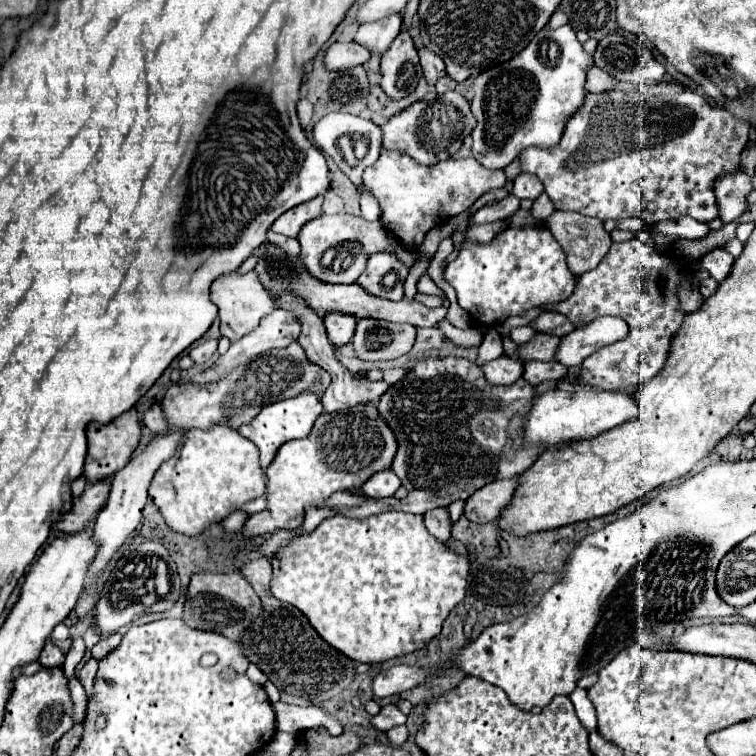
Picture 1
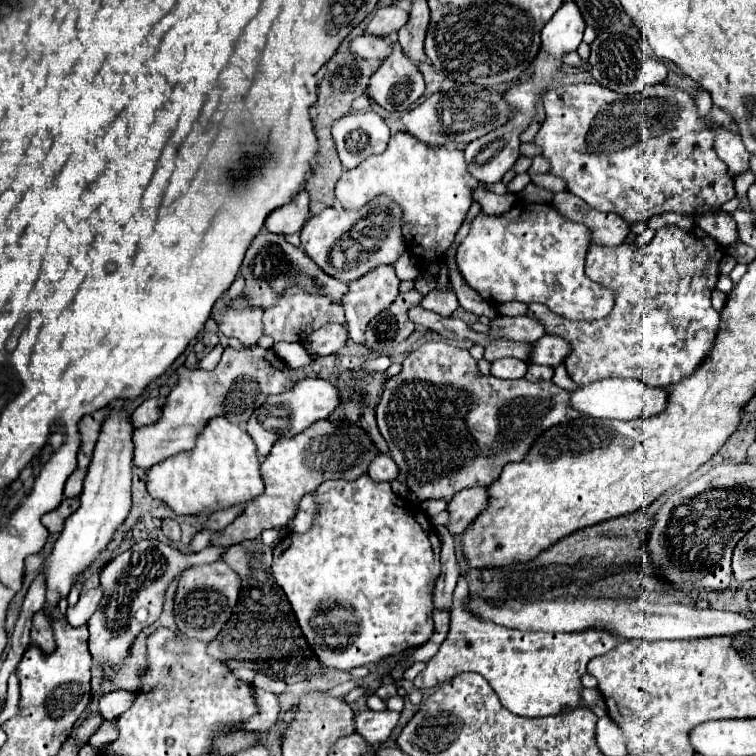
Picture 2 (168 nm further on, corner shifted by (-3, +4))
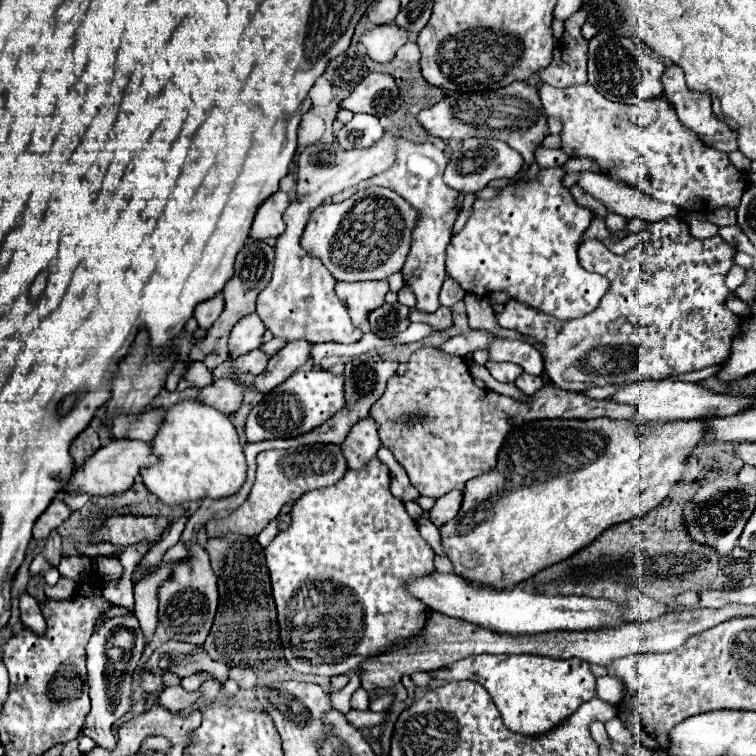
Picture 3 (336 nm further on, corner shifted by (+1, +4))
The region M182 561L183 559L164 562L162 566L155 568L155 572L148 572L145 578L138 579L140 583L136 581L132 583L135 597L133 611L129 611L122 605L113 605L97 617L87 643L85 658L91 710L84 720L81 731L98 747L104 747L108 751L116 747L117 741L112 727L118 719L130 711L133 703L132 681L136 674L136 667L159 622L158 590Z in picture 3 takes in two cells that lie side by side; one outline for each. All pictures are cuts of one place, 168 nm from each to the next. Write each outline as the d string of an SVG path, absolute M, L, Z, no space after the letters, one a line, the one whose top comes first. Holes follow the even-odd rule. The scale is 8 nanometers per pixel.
M183 559L164 562L162 566L155 568L155 572L148 572L145 578L138 579L140 583L136 583L136 581L132 583L135 597L133 613L138 618L147 642L151 640L154 629L159 622L158 590L182 561Z
M113 605L97 617L87 643L85 658L91 710L84 720L81 731L98 747L104 747L108 751L116 747L117 741L112 727L118 719L130 711L133 703L132 681L146 644L147 641L136 614L126 607Z

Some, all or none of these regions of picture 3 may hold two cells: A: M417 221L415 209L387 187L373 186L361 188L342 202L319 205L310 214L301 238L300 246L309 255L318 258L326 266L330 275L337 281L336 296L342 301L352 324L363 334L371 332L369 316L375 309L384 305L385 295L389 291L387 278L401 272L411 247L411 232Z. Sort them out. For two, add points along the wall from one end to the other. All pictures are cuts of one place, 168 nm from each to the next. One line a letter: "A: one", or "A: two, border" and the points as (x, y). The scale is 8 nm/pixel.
A: two, border (386, 279), (361, 280), (337, 282)

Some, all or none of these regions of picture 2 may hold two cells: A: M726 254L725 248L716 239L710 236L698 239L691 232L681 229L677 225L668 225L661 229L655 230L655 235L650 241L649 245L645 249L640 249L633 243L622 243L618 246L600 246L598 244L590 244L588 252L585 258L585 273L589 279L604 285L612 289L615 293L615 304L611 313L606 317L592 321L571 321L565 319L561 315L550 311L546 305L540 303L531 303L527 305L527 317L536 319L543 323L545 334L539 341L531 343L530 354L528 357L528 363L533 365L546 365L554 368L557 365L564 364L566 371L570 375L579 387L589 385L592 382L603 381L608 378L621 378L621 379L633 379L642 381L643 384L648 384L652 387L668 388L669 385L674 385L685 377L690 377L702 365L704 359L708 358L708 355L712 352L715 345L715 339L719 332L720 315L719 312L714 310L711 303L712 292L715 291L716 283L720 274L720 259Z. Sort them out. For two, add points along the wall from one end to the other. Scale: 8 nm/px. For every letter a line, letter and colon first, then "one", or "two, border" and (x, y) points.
A: two, border (544, 334), (560, 336), (569, 344), (569, 352), (563, 358), (563, 363)

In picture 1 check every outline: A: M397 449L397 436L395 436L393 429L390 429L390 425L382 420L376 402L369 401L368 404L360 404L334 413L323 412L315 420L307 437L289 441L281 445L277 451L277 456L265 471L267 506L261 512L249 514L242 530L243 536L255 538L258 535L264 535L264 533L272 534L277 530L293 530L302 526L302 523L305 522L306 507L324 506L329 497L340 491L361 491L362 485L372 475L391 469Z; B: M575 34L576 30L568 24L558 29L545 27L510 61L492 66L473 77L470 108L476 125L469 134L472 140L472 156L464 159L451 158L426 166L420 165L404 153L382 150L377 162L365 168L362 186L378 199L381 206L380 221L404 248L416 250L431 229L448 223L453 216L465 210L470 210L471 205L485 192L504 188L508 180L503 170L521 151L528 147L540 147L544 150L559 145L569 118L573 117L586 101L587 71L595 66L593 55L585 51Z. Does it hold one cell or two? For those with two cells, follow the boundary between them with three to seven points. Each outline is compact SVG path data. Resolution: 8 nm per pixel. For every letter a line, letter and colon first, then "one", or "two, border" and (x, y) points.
A: one
B: two, border (471, 156), (488, 168), (500, 168), (502, 170)

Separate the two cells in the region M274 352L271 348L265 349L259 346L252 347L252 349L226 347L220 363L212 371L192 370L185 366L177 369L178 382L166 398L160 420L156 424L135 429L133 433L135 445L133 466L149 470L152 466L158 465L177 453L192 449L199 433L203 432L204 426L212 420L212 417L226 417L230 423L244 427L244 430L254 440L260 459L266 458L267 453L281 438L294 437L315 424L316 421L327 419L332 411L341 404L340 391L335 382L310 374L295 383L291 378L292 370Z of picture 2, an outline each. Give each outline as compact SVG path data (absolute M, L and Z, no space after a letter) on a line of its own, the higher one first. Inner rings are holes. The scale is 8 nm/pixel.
M259 346L252 349L233 349L226 347L222 353L220 363L212 371L198 369L187 369L185 366L177 369L177 384L173 386L166 398L163 414L156 424L147 425L135 429L133 442L133 466L139 469L149 470L152 466L158 465L161 461L168 459L177 453L188 451L196 444L199 433L203 432L204 426L212 417L226 417L234 425L246 427L254 410L267 401L272 395L277 395L291 389L295 382L292 380L292 370L274 353L273 349L265 349Z
M310 374L297 381L291 389L268 397L267 401L254 410L244 430L254 440L259 458L264 459L276 441L294 437L316 421L327 419L339 404L341 395L335 382Z

